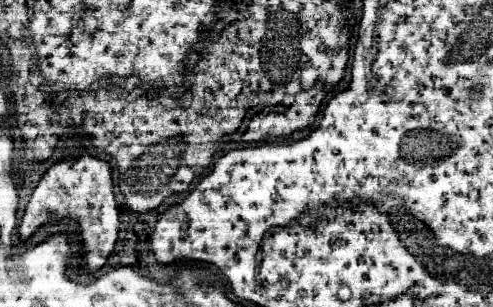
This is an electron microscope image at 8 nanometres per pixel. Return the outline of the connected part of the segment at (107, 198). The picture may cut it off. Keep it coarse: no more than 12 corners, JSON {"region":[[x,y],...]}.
{"region":[[62,160],[38,182],[18,236],[78,224],[88,272],[114,252],[108,162]]}

